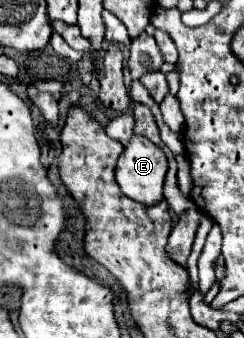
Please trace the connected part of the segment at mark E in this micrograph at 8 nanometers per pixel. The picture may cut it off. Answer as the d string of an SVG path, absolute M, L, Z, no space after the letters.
M133 134L133 140L129 140L123 154L119 156L119 162L115 168L115 180L121 186L121 190L125 192L125 196L129 196L131 200L141 202L145 206L151 206L151 204L161 202L161 198L163 198L165 172L167 172L167 158L165 158L163 150L157 148L149 138Z

